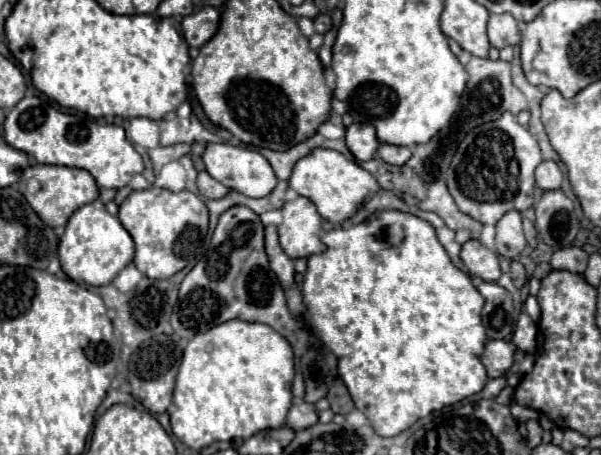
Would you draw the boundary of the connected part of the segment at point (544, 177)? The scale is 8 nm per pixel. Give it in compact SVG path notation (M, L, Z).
M543 161L535 169L535 181L537 181L537 187L541 187L543 191L559 189L563 183L563 173L555 161Z

